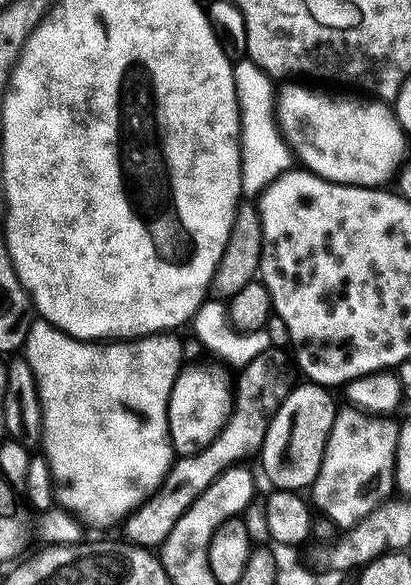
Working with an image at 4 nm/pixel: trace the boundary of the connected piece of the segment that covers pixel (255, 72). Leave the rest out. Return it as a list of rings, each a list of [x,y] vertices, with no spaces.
[[[247,58],[235,61],[232,73],[240,103],[240,191],[245,197],[256,198],[277,176],[293,167],[294,156],[276,122],[274,84],[268,73]]]

